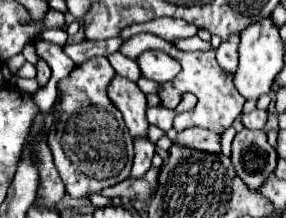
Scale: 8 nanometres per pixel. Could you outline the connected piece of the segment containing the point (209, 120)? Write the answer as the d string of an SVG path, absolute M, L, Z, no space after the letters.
M138 33L138 35L134 35L134 37L130 37L128 41L122 43L120 53L124 53L130 59L138 59L148 49L160 49L160 51L172 55L174 59L178 59L180 65L182 65L181 72L172 81L160 86L158 95L162 99L162 105L168 107L168 109L174 109L185 92L194 94L198 99L194 111L178 113L174 117L174 129L176 131L182 131L186 127L204 127L204 129L210 129L210 131L222 135L242 113L246 99L236 91L236 87L232 83L232 77L226 77L220 71L216 59L214 59L214 51L180 51L174 43L162 41L154 33Z

